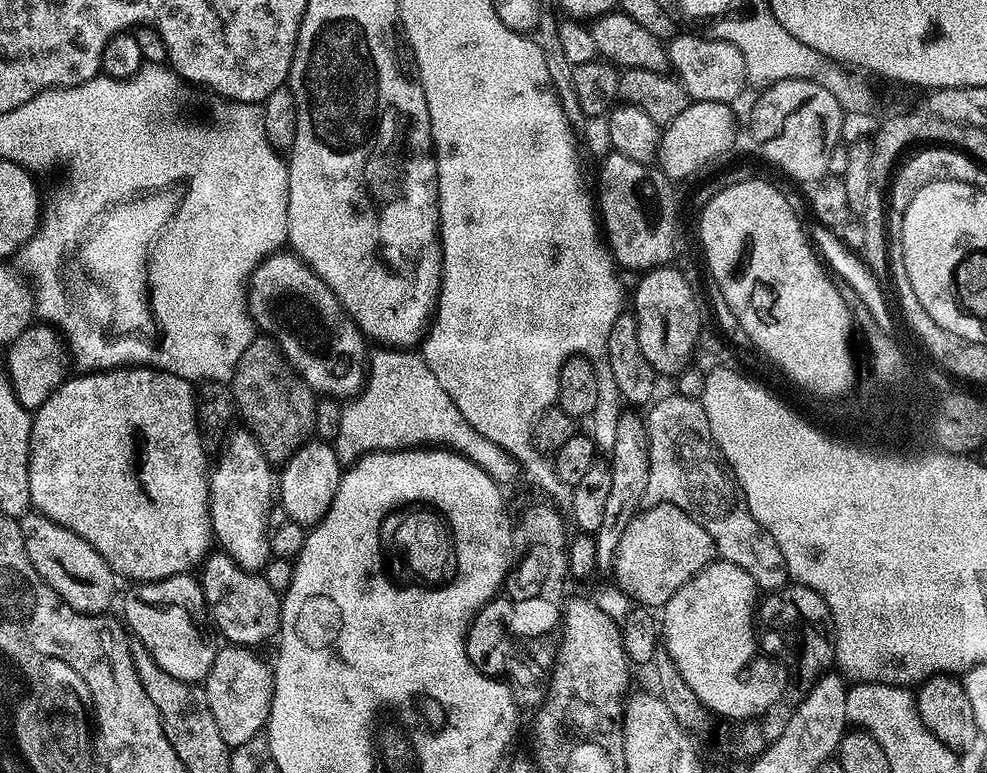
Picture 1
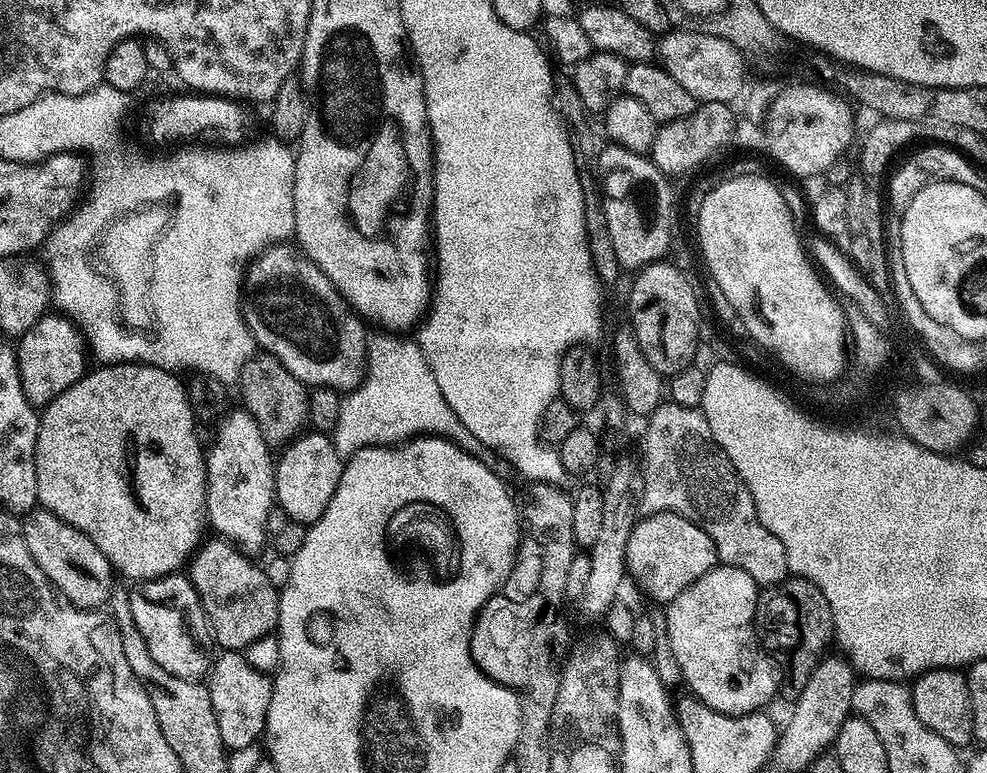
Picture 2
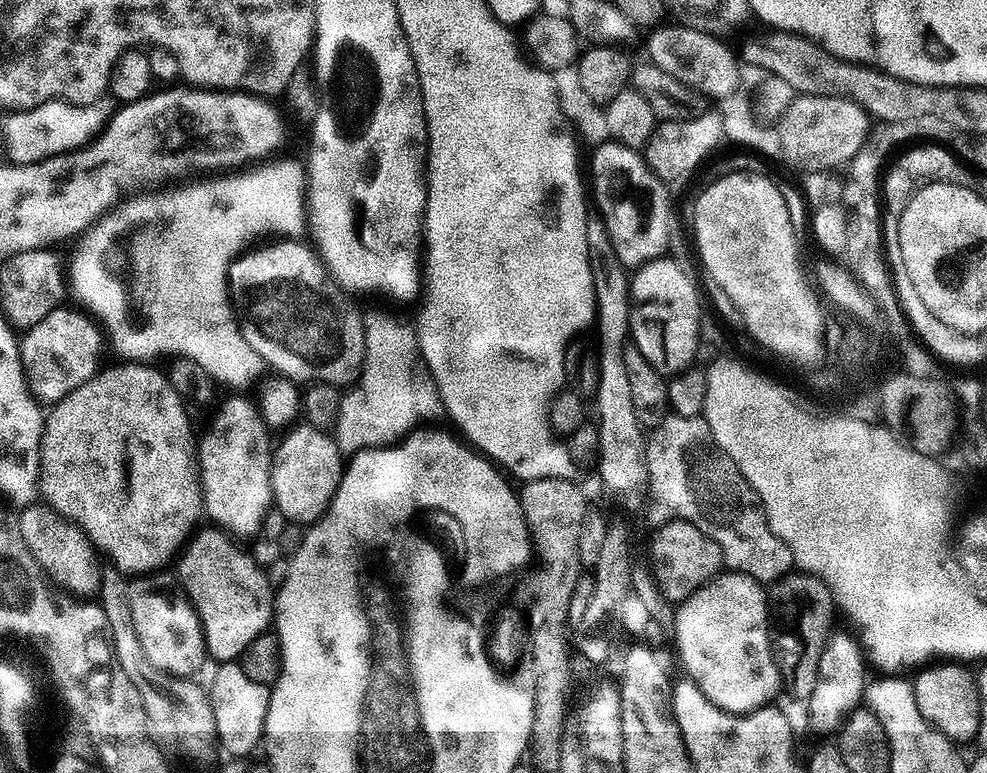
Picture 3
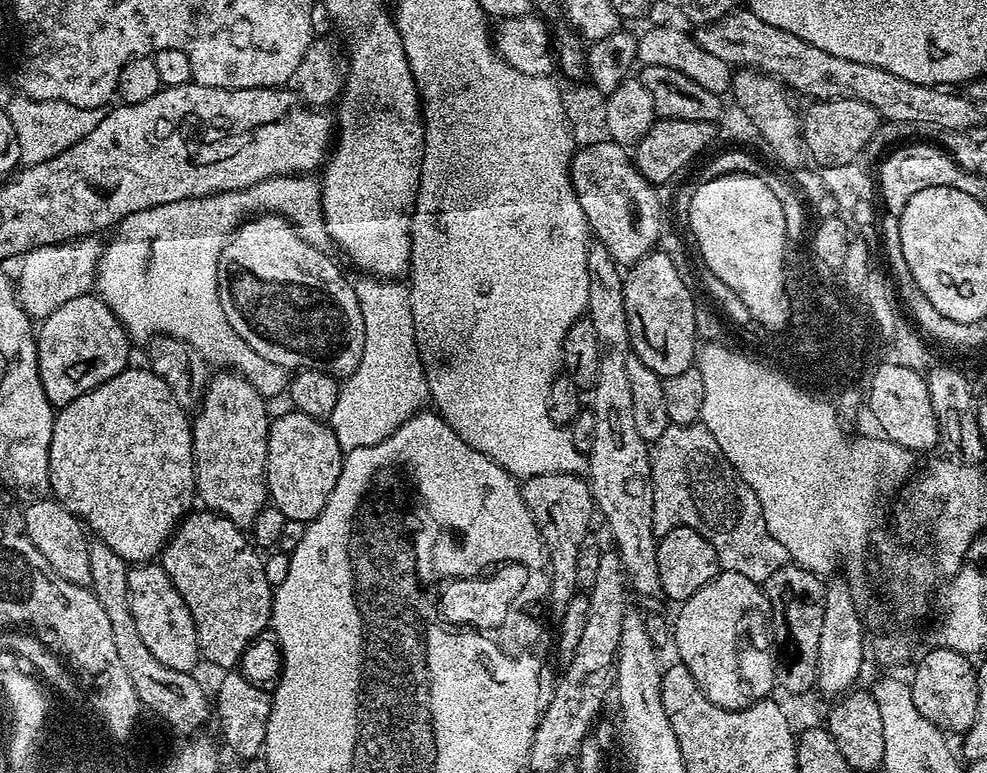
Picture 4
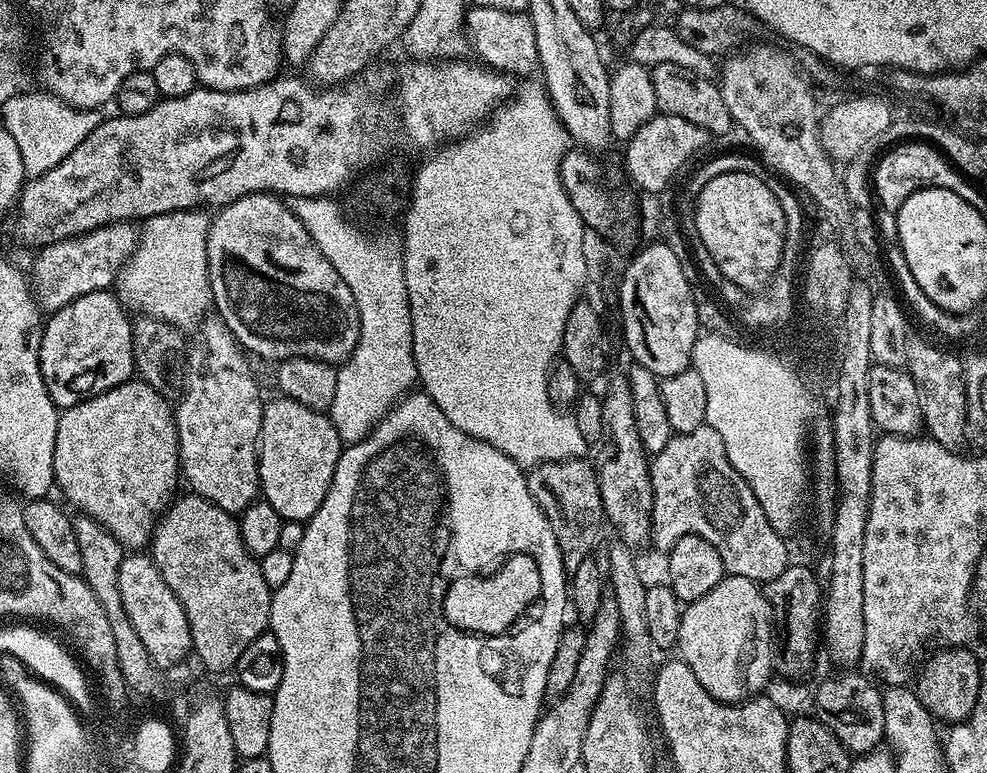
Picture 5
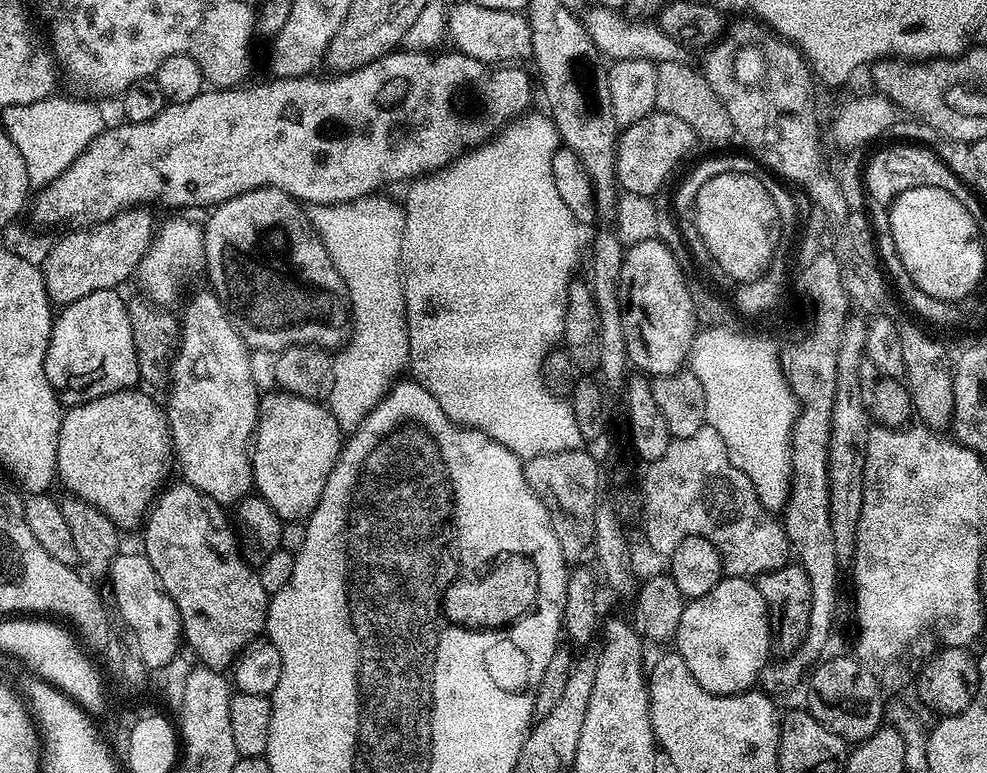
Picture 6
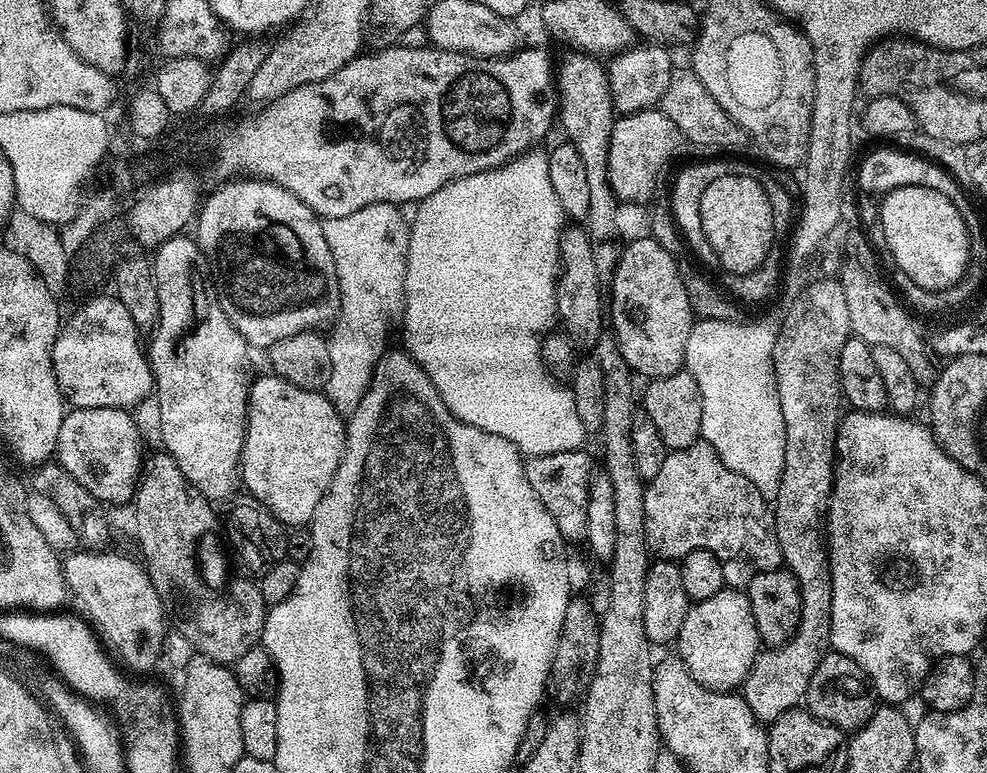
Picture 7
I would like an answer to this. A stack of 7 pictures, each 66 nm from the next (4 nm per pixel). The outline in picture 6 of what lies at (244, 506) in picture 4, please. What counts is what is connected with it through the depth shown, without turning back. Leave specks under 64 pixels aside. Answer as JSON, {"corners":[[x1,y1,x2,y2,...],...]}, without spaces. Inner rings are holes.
{"corners":[[214,294,196,296,184,308,182,332,178,347,170,360,170,385,166,415,168,429,172,432,172,451,175,463,185,481,202,490,225,506,235,506,253,491,252,445,256,435,256,420,260,417,261,393,256,392,256,380,252,377,250,349,236,333,236,327,224,313,224,307]]}

